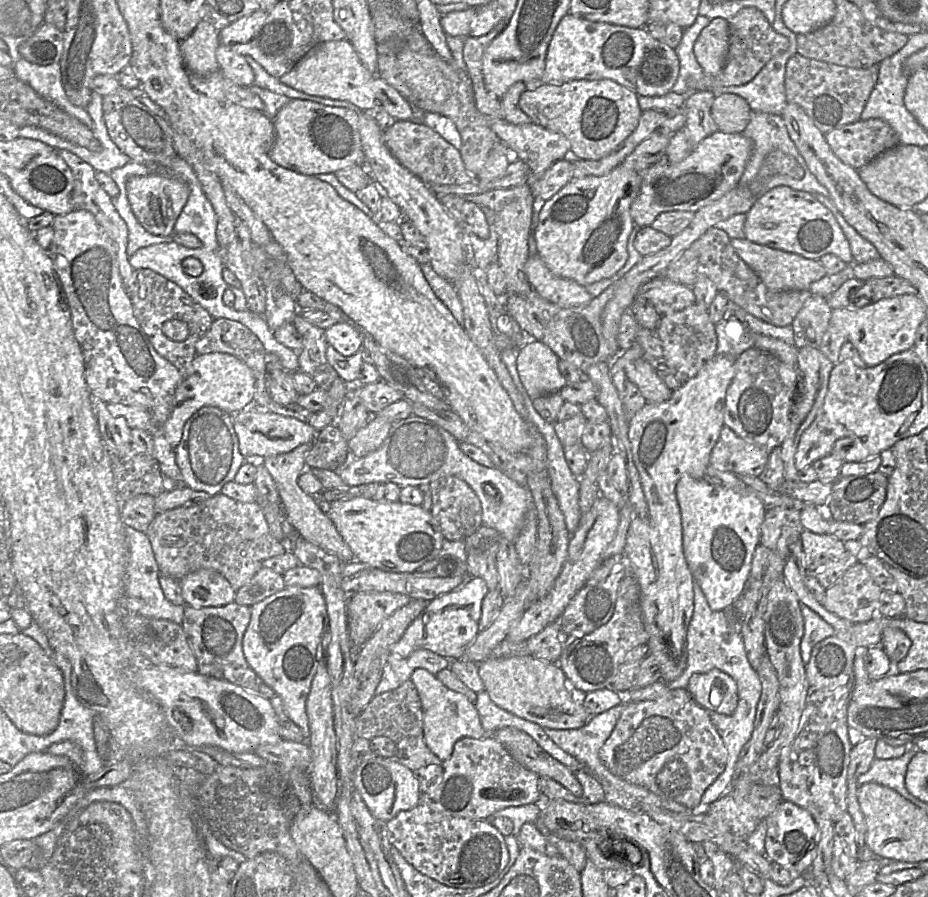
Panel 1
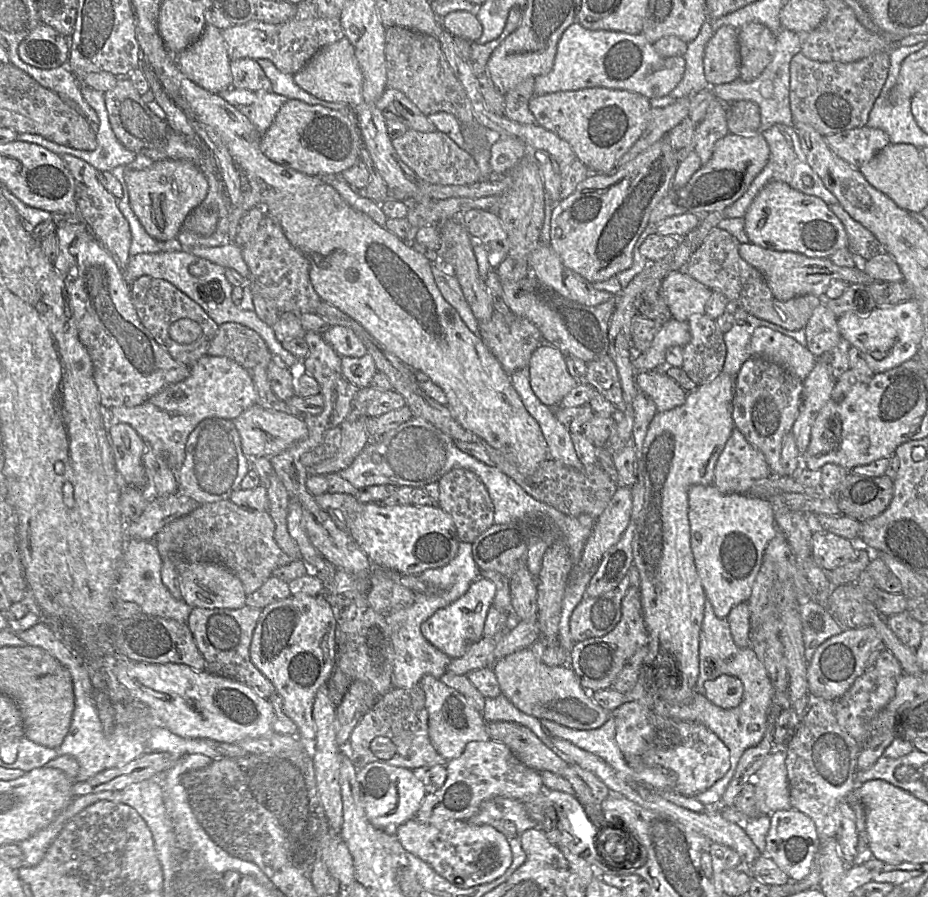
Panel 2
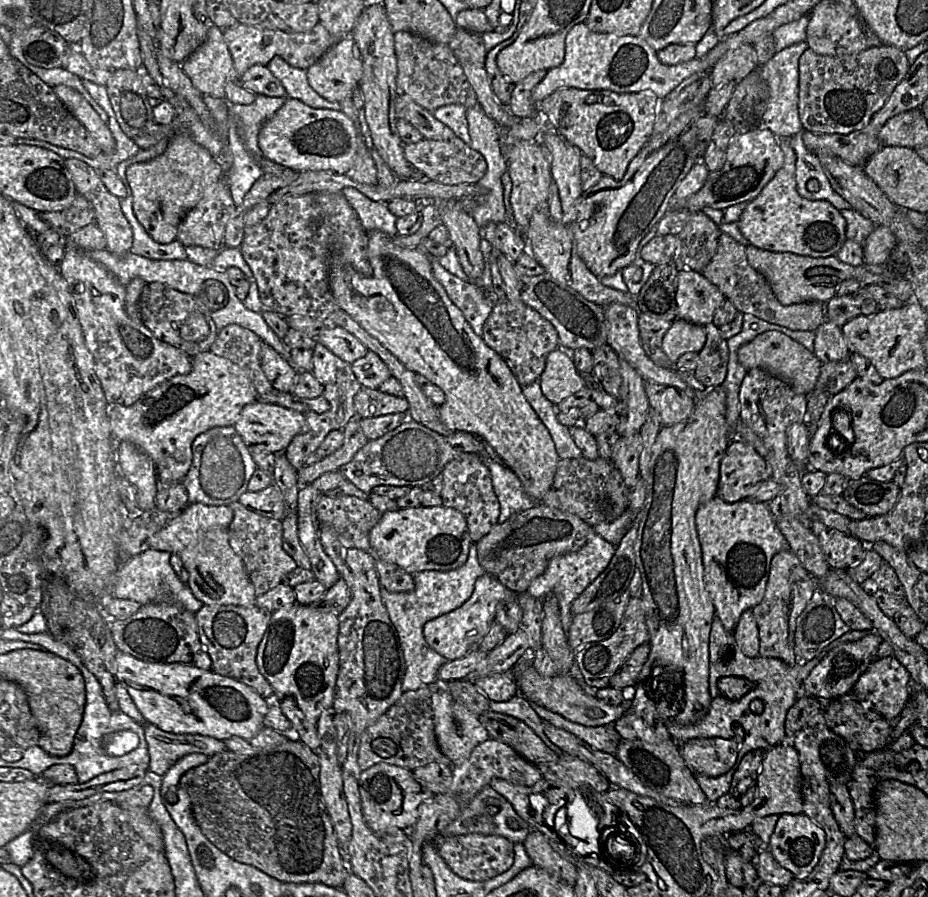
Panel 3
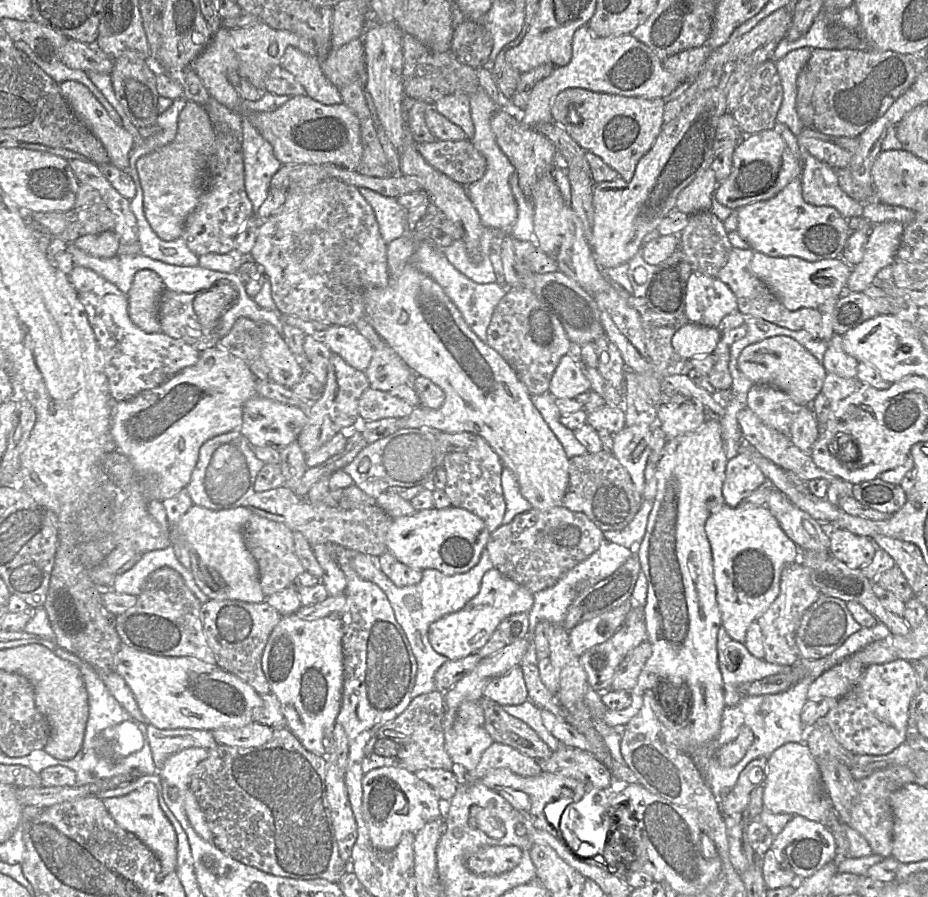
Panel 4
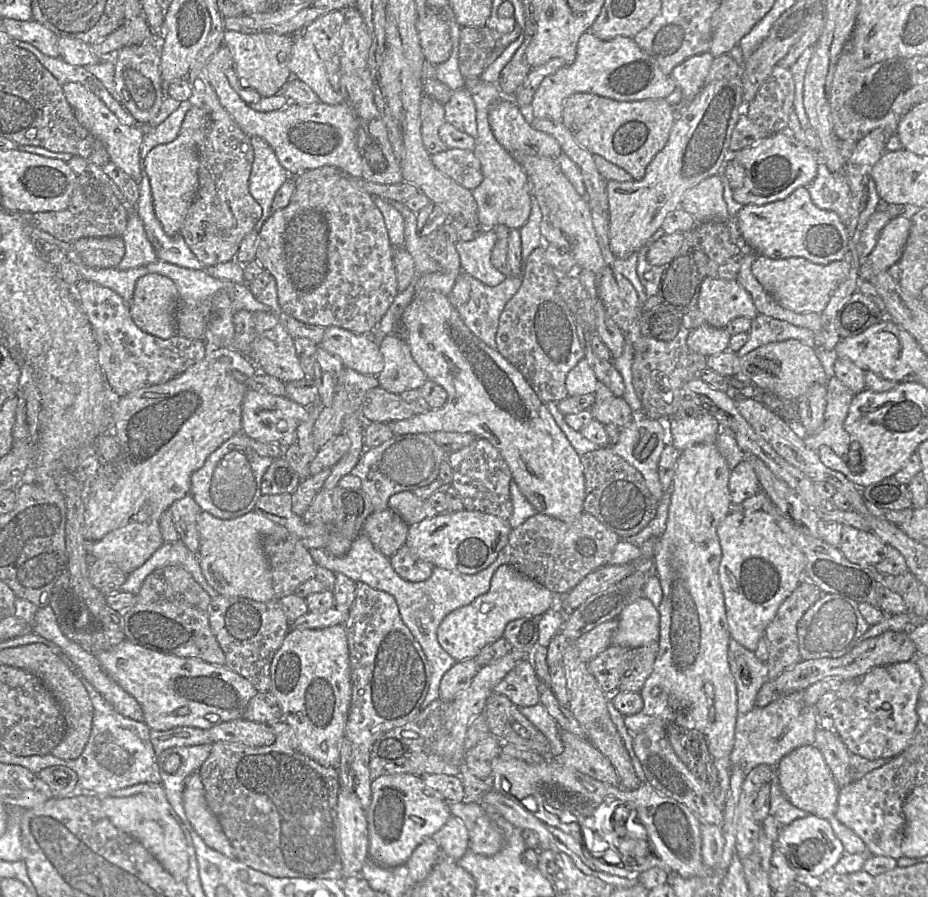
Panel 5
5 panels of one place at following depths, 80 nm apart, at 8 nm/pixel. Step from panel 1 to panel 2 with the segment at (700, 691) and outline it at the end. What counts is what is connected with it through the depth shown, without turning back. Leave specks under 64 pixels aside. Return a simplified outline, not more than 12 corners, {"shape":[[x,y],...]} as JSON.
{"shape":[[731,675],[704,682],[704,696],[731,709],[743,696],[743,683]]}

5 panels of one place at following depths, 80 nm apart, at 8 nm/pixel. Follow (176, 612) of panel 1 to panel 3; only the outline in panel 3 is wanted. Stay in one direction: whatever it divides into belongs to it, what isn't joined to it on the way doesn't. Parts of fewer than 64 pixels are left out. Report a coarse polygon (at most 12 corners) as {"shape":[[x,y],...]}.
{"shape":[[148,548],[123,560],[111,595],[145,605],[172,600],[196,613],[204,604]]}

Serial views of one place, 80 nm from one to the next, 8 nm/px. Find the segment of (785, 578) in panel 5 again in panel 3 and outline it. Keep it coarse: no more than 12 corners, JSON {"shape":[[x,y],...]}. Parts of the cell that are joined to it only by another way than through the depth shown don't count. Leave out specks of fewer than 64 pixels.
{"shape":[[715,496],[695,524],[705,587],[733,633],[789,548],[771,503]]}

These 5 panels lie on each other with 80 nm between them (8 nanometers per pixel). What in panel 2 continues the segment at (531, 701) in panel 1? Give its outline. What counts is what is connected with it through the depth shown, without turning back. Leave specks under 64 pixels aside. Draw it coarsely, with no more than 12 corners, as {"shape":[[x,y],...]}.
{"shape":[[530,648],[496,662],[503,696],[539,720],[591,730],[612,716],[569,666]]}

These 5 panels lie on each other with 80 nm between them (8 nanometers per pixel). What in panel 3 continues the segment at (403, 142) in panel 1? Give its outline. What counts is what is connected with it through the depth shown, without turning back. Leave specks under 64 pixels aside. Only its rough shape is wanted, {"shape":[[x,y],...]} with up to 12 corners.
{"shape":[[457,137],[404,144],[416,172],[447,185],[476,184],[483,156]]}

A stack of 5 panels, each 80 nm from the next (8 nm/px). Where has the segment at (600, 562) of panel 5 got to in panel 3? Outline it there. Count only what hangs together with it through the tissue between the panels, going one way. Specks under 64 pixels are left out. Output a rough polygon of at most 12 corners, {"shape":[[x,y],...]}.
{"shape":[[538,504],[475,543],[485,573],[516,594],[593,527]]}

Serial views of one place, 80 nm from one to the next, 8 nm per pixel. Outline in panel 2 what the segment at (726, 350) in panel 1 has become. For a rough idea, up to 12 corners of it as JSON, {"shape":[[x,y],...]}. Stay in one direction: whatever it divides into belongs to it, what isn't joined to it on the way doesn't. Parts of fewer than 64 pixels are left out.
{"shape":[[733,305],[734,325],[723,334],[723,372],[734,380],[750,357],[758,327],[789,336],[806,347],[804,329],[788,330]]}

